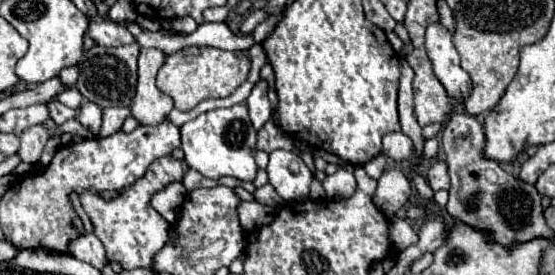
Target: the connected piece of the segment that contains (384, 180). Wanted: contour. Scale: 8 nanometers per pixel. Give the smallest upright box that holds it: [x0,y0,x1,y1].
[373,170,411,216]

